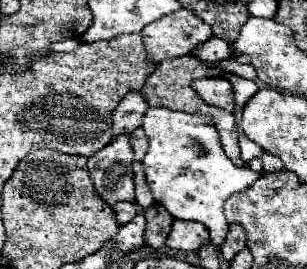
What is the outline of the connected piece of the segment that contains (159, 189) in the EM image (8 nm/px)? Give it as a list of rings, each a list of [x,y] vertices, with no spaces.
[[[148,108],[142,120],[142,128],[152,148],[148,148],[142,166],[154,200],[178,220],[194,220],[204,224],[212,242],[219,247],[228,232],[228,222],[222,212],[226,198],[234,192],[250,188],[252,182],[260,178],[260,174],[250,168],[234,166],[220,146],[216,126],[212,126],[210,118],[200,114],[174,112],[168,108]]]

